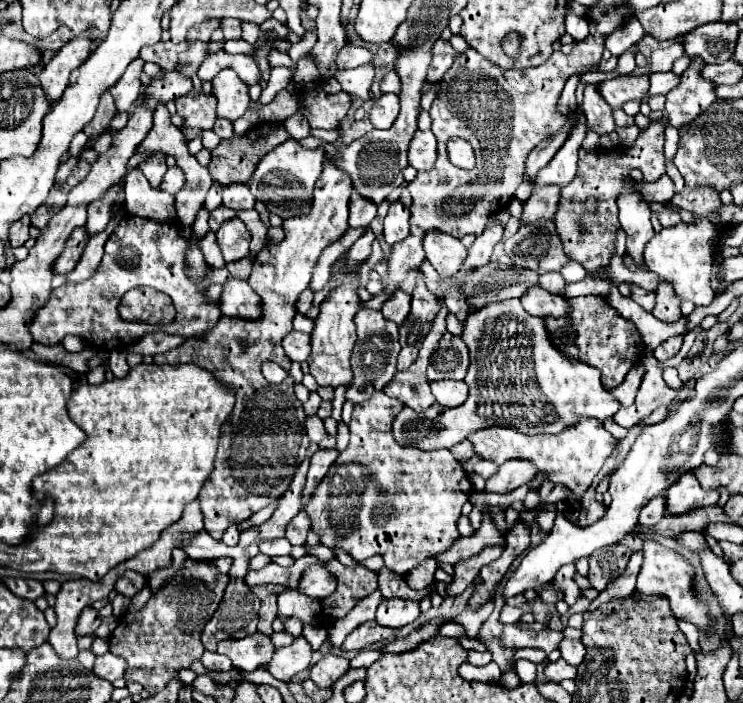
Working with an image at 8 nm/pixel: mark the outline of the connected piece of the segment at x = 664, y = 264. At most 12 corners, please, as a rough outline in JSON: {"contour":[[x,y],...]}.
{"contour":[[705,218],[663,228],[645,264],[681,300],[707,306],[723,228]]}

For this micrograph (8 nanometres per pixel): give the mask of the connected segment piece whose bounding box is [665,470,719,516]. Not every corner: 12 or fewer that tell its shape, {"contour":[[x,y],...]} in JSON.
{"contour":[[685,472],[665,494],[665,514],[679,516],[719,500]]}

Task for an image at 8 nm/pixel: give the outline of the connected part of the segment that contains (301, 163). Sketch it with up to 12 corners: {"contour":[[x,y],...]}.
{"contour":[[289,138],[249,182],[263,204],[311,202],[323,150]]}

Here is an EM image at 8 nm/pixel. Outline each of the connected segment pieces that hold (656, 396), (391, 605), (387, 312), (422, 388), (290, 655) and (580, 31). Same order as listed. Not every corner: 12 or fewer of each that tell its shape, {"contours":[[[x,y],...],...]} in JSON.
{"contours":[[[645,356],[647,374],[635,402],[613,420],[623,428],[643,422],[655,408],[669,406],[679,390],[665,384],[657,358]],[[383,600],[375,622],[401,628],[419,618],[419,602]],[[403,290],[383,304],[387,320],[401,326],[409,316],[411,296]],[[449,308],[433,320],[415,364],[397,372],[385,386],[387,396],[415,412],[435,402],[425,370],[445,332]],[[309,642],[277,648],[265,668],[281,682],[309,668]],[[569,12],[567,34],[575,40],[587,38],[589,24],[585,16]]]}

